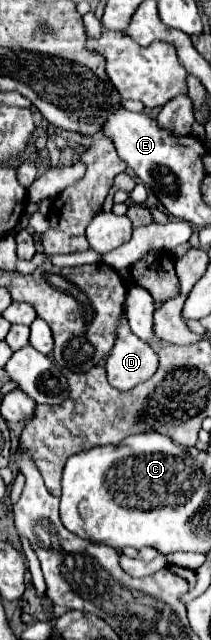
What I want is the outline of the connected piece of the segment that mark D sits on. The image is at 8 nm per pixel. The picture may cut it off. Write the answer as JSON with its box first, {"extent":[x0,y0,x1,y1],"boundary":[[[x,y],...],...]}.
{"extent":[105,315,157,391],"boundary":[[[121,315],[117,339],[105,363],[109,383],[119,391],[129,391],[147,381],[157,371],[157,355],[153,347],[139,337],[133,337],[127,317]]]}

